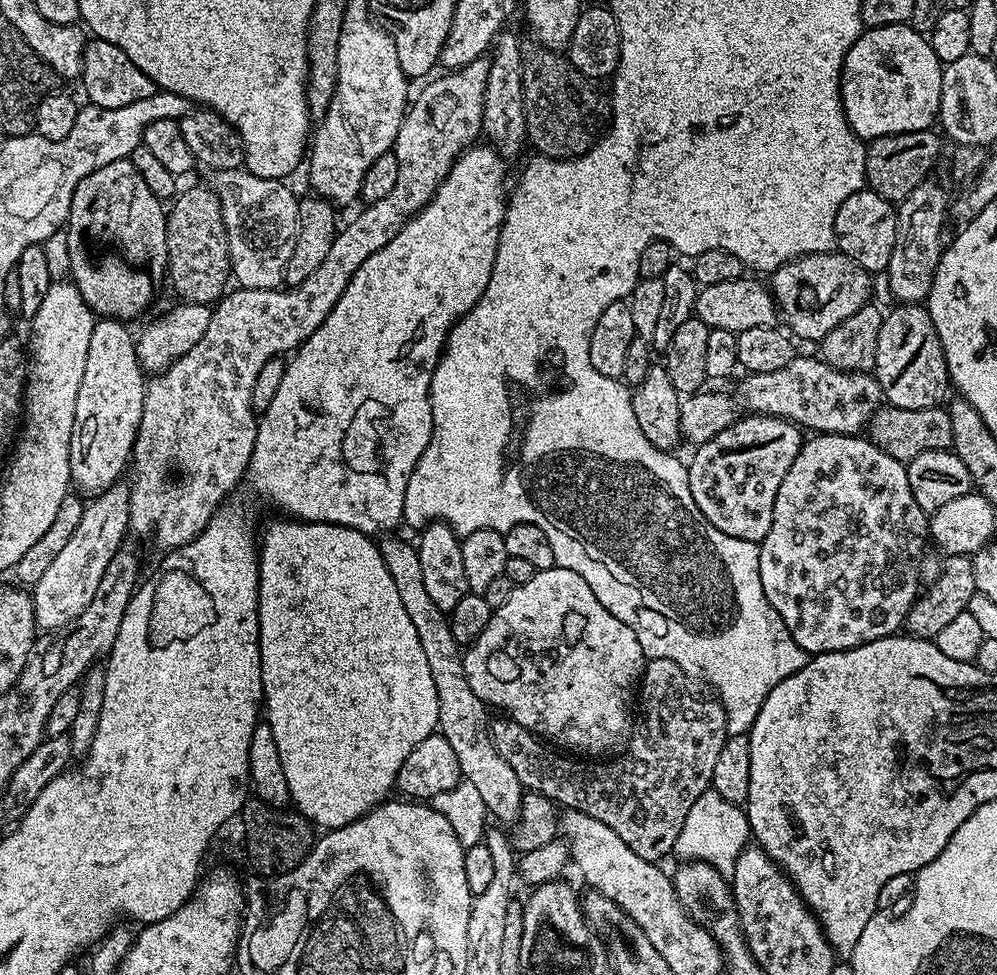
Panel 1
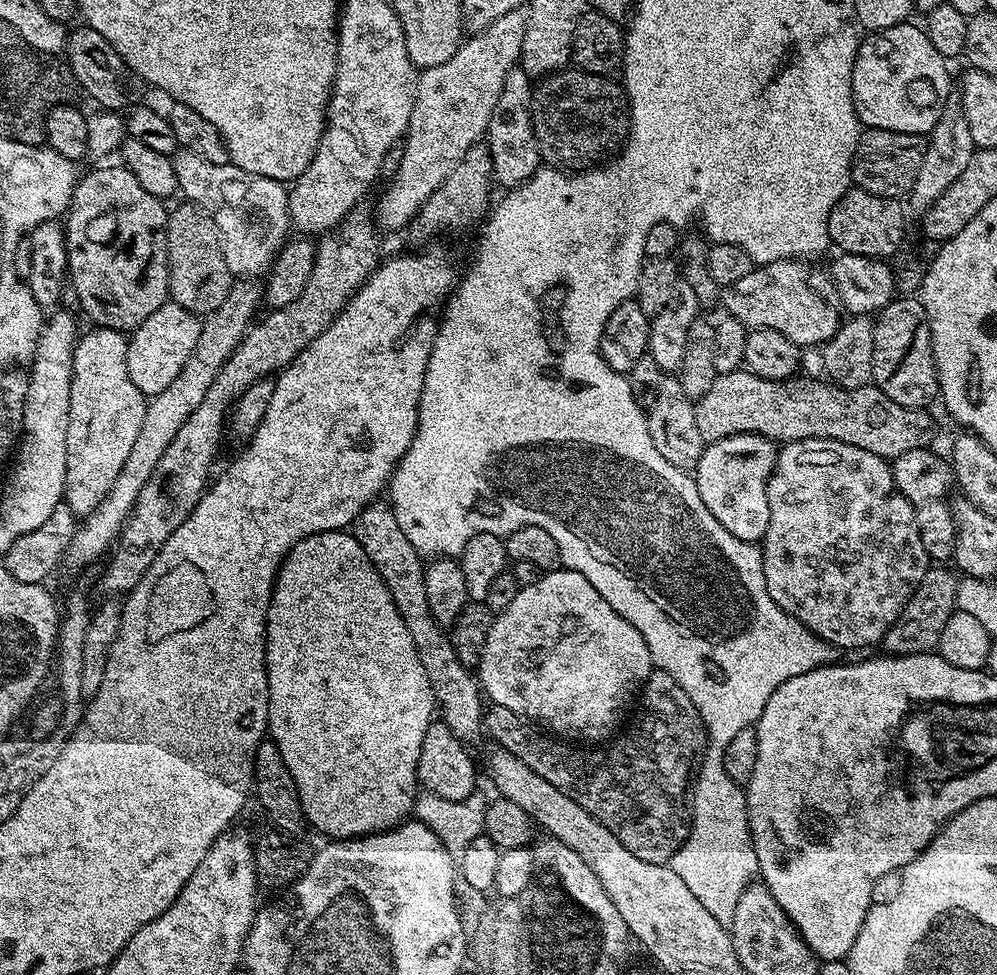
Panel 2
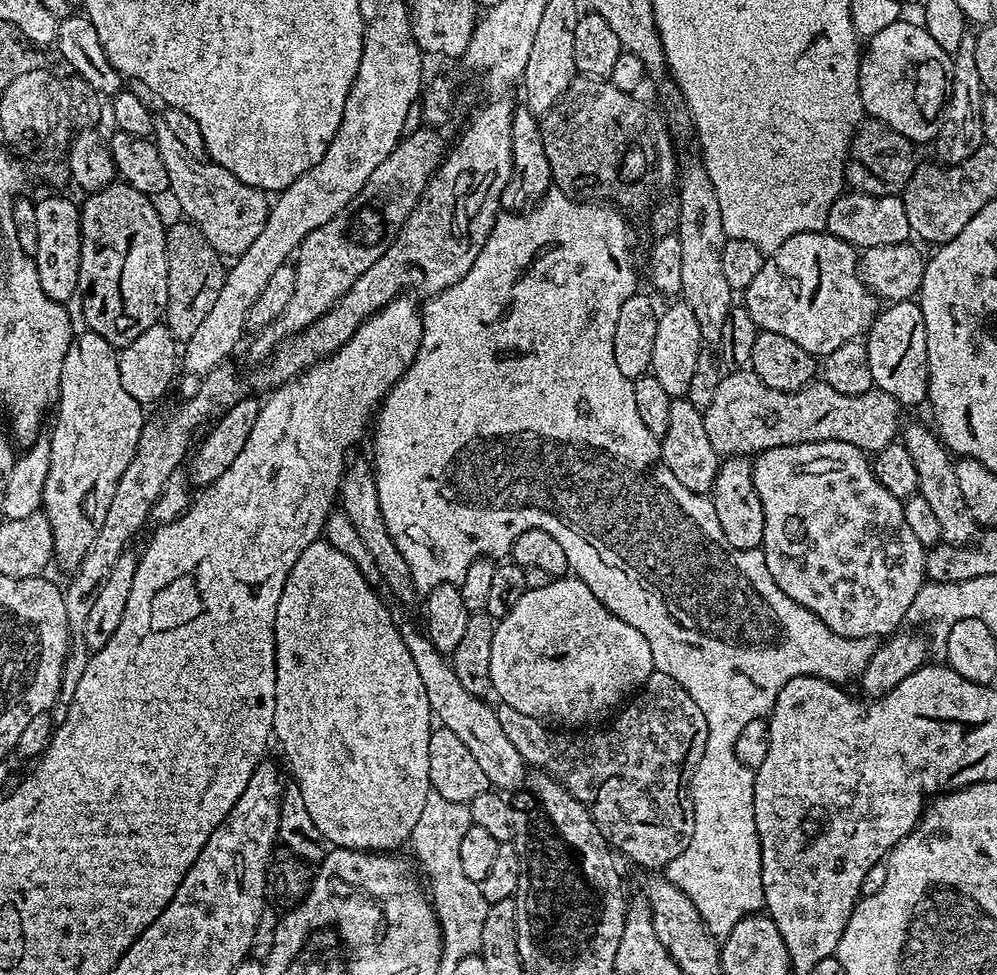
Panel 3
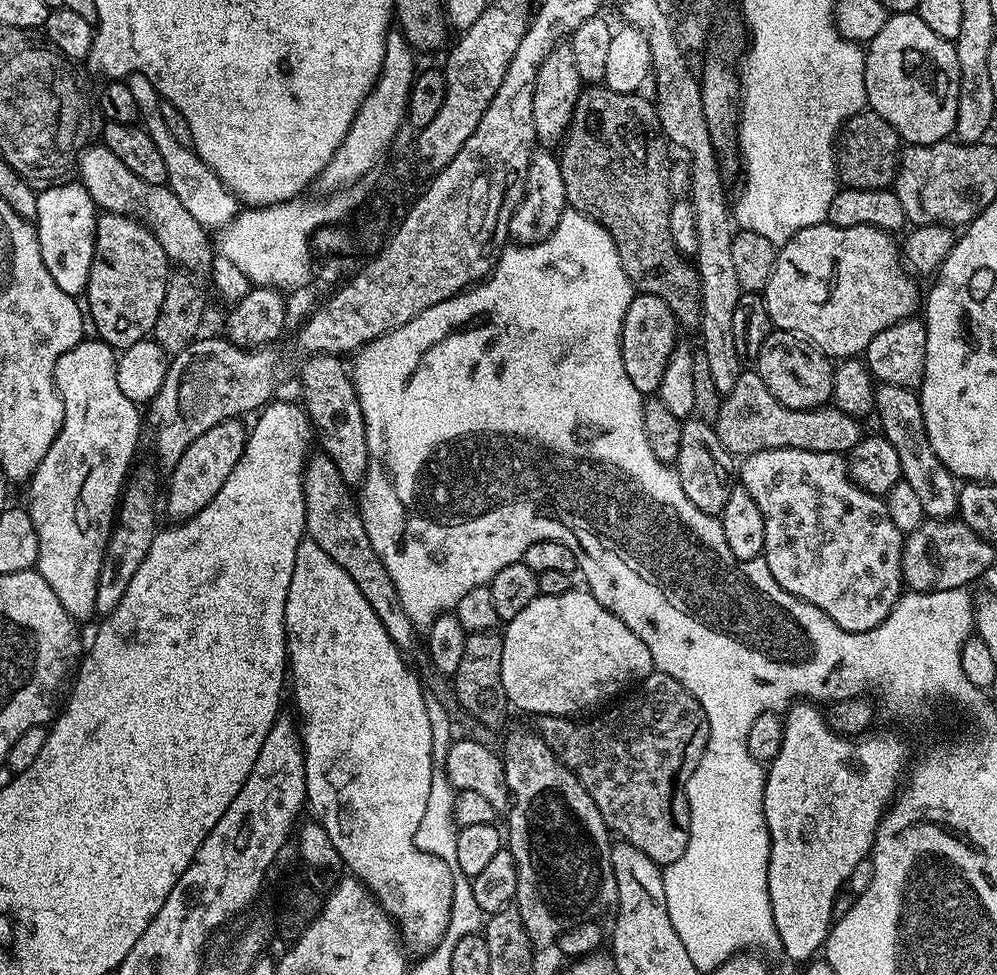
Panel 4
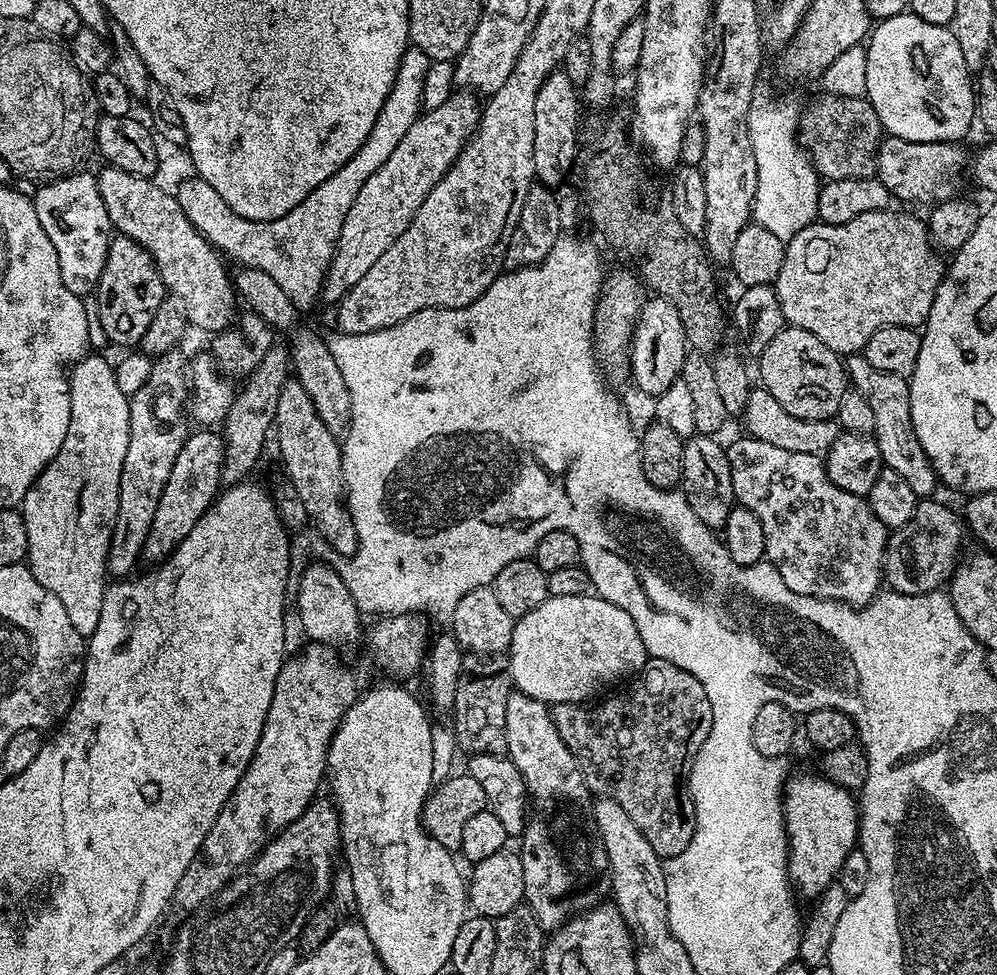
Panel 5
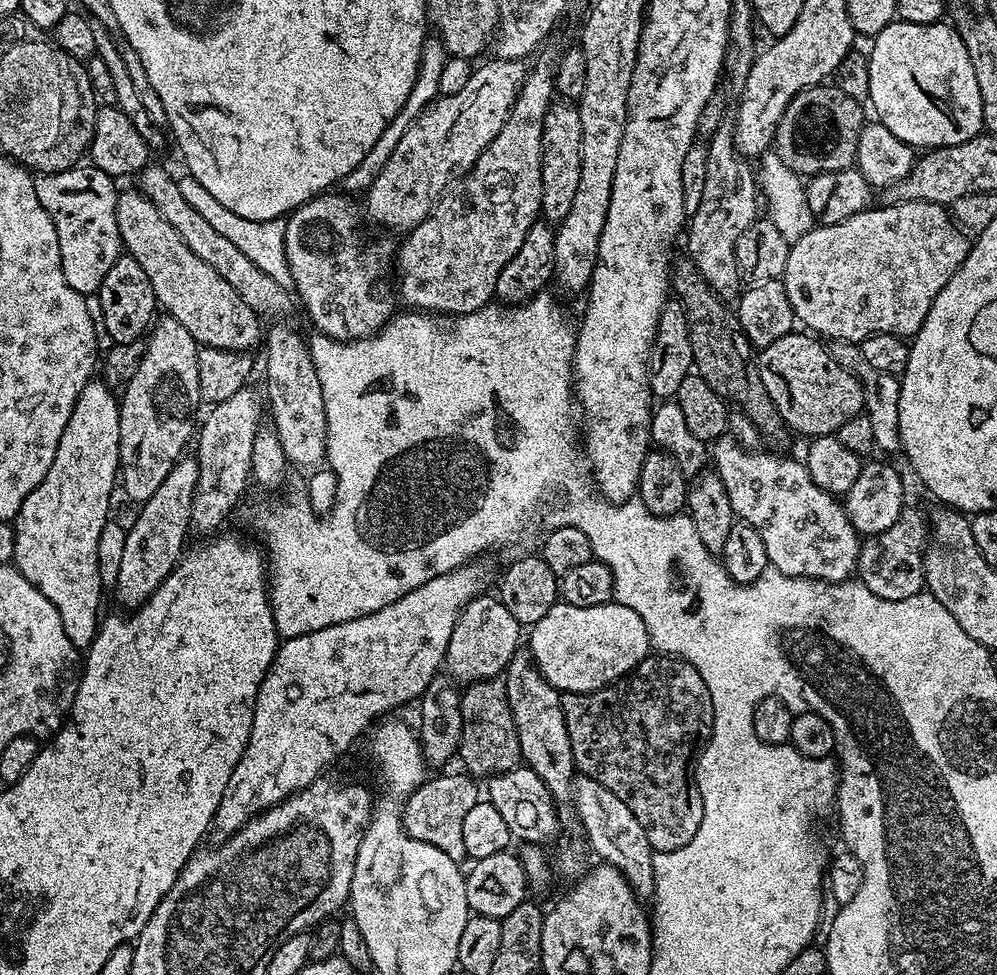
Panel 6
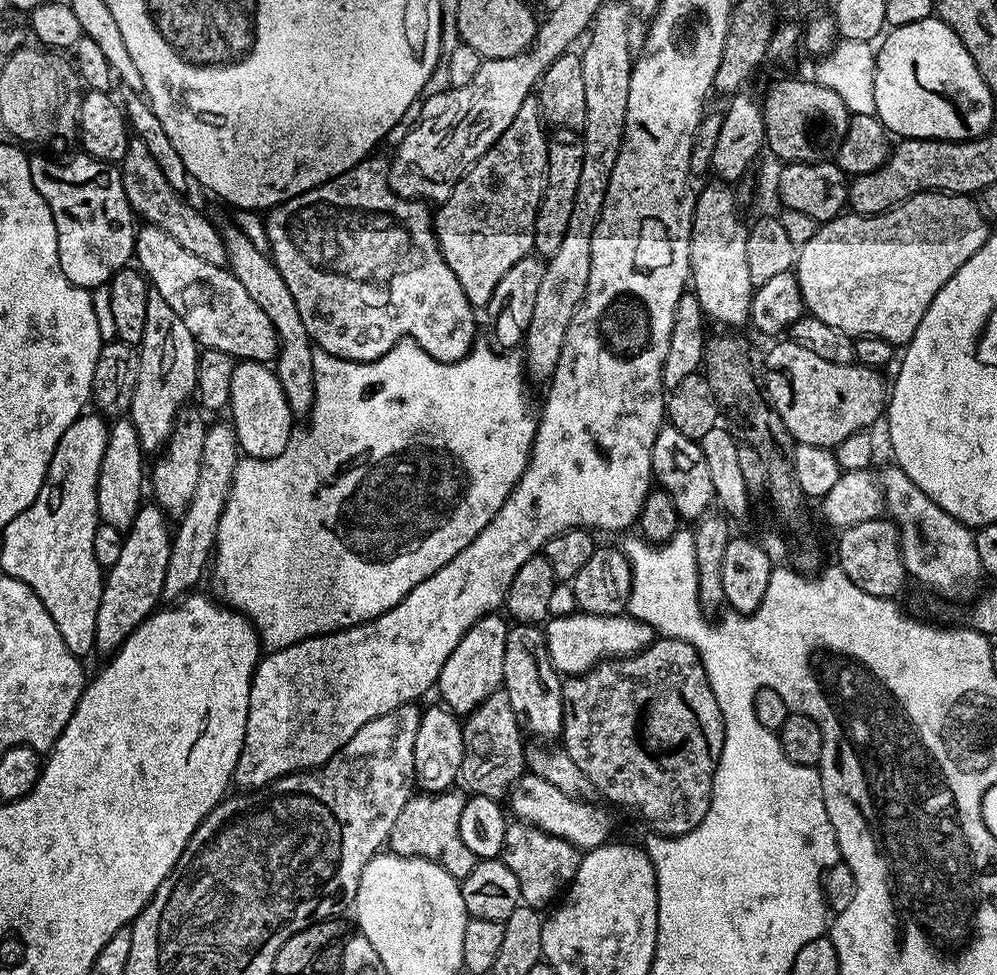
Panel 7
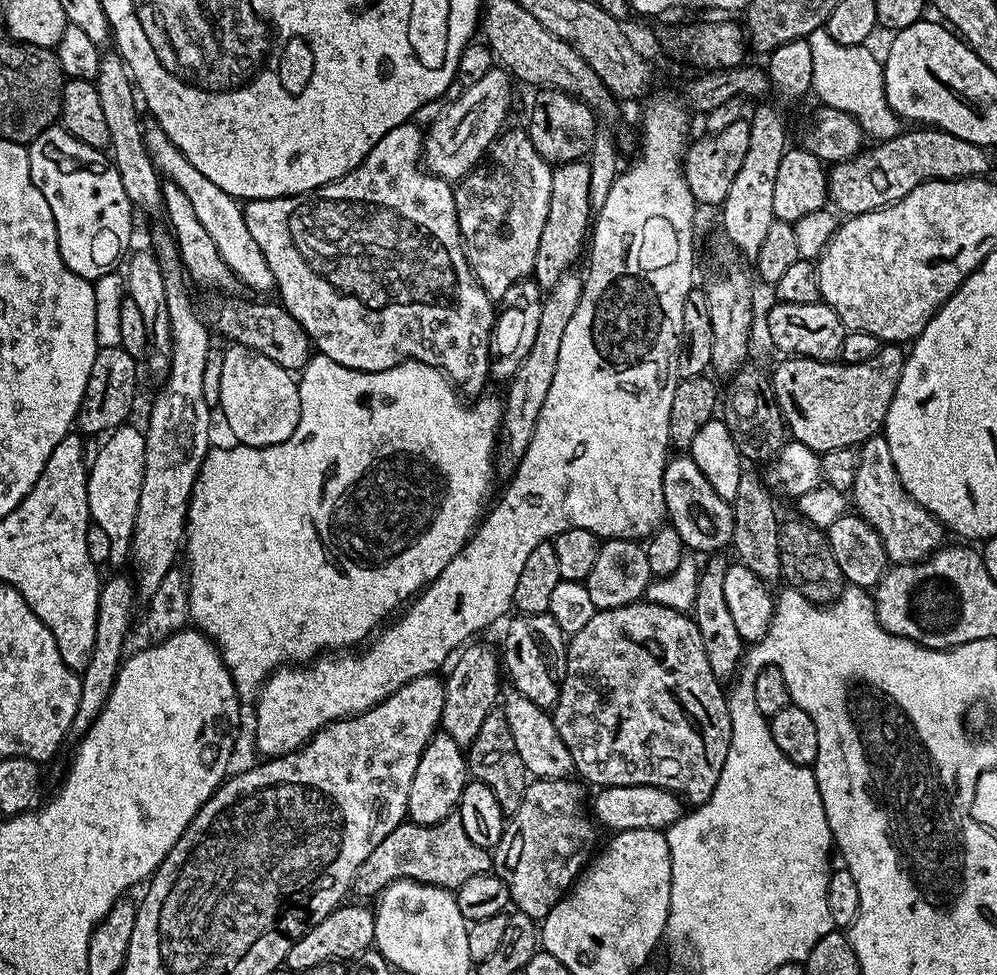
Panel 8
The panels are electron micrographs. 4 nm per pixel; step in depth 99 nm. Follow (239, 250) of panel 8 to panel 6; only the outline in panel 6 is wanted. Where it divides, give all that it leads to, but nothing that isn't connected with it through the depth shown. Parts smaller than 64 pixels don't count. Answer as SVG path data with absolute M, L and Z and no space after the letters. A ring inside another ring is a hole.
M276 322L272 329L267 329L266 332L266 344L268 340L268 353L264 356L264 376L268 379L268 392L266 388L266 404L270 409L270 416L272 412L272 419L270 419L270 424L275 428L278 438L281 439L282 448L285 450L285 458L289 465L294 466L297 464L300 468L316 468L319 464L323 465L325 463L328 451L326 450L326 406L322 402L322 382L318 382L318 370L314 366L314 362L310 358L310 350L308 349L307 341L303 335L299 336L290 325L284 324L288 322Z

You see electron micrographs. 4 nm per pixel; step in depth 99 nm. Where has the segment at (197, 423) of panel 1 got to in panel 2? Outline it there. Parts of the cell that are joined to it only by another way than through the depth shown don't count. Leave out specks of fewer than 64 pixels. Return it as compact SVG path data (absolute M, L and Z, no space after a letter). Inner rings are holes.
M523 7L510 10L510 14L502 14L502 18L486 30L469 35L454 58L419 73L414 110L410 110L408 131L402 137L402 162L391 177L389 184L392 185L374 208L381 229L396 232L407 224L409 227L430 194L454 174L470 149L485 139L490 114L494 114L498 94L502 94L502 82L520 59L527 21L528 14Z

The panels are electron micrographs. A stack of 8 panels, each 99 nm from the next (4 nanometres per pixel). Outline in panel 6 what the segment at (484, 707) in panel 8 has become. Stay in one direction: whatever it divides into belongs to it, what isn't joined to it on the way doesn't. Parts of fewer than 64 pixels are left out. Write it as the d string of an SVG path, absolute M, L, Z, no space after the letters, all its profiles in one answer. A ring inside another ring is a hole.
M492 594L475 596L460 611L460 617L456 619L456 625L454 626L454 634L450 634L450 646L444 656L447 675L451 676L453 681L464 686L477 684L480 680L494 678L507 669L509 662L514 658L514 654L521 647L521 644L522 625L514 618L514 614L510 614L510 610L506 610L506 606L502 606L499 598Z

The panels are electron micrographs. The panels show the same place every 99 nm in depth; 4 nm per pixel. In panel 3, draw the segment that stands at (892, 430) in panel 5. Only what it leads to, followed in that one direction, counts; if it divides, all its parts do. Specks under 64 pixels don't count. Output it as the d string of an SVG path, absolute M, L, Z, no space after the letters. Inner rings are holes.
M908 423L902 428L902 443L906 446L910 458L914 460L914 470L918 470L918 495L930 502L930 510L934 518L938 518L941 541L967 546L973 543L978 528L962 498L962 490L958 490L958 474L953 457L940 443L937 433L929 425L928 428L924 424Z

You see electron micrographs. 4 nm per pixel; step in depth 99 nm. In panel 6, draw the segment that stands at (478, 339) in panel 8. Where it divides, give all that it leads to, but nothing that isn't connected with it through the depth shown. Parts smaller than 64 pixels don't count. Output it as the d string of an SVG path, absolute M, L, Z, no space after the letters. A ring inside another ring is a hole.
M321 194L319 196L315 196L312 200L307 200L306 203L302 205L301 208L296 208L293 210L293 212L290 213L290 215L287 217L285 226L284 226L284 241L286 242L286 262L290 262L290 274L292 275L292 282L294 285L294 292L295 295L298 297L300 295L300 300L302 303L304 303L304 308L306 311L308 311L308 316L310 319L312 319L312 325L311 327L315 329L315 331L321 332L322 334L326 334L330 338L334 338L335 340L367 340L369 336L376 335L377 332L380 331L381 328L384 327L385 324L388 323L389 320L393 319L394 311L392 312L392 296L394 300L394 288L392 285L392 288L390 285L387 284L386 281L383 280L384 276L384 260L382 257L380 257L380 252L376 248L360 248L360 220L358 217L356 217L356 208L354 205L351 204L350 201L347 200L349 197L347 195L344 196L332 196L333 194Z

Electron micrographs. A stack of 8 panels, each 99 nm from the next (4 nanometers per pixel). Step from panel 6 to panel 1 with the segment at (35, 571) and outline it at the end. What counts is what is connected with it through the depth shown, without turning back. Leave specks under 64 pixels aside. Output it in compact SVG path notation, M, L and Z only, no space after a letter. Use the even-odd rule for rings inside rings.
M107 318L97 319L94 330L90 334L90 350L86 350L86 370L82 370L82 386L78 386L78 402L76 403L76 413L74 414L74 430L70 438L70 484L75 495L81 498L95 498L106 494L110 486L114 486L125 475L132 458L132 447L138 435L138 426L142 418L142 402L144 401L144 389L146 387L146 372L140 367L139 358L136 356L136 341L133 333L128 333L129 325L119 320Z

